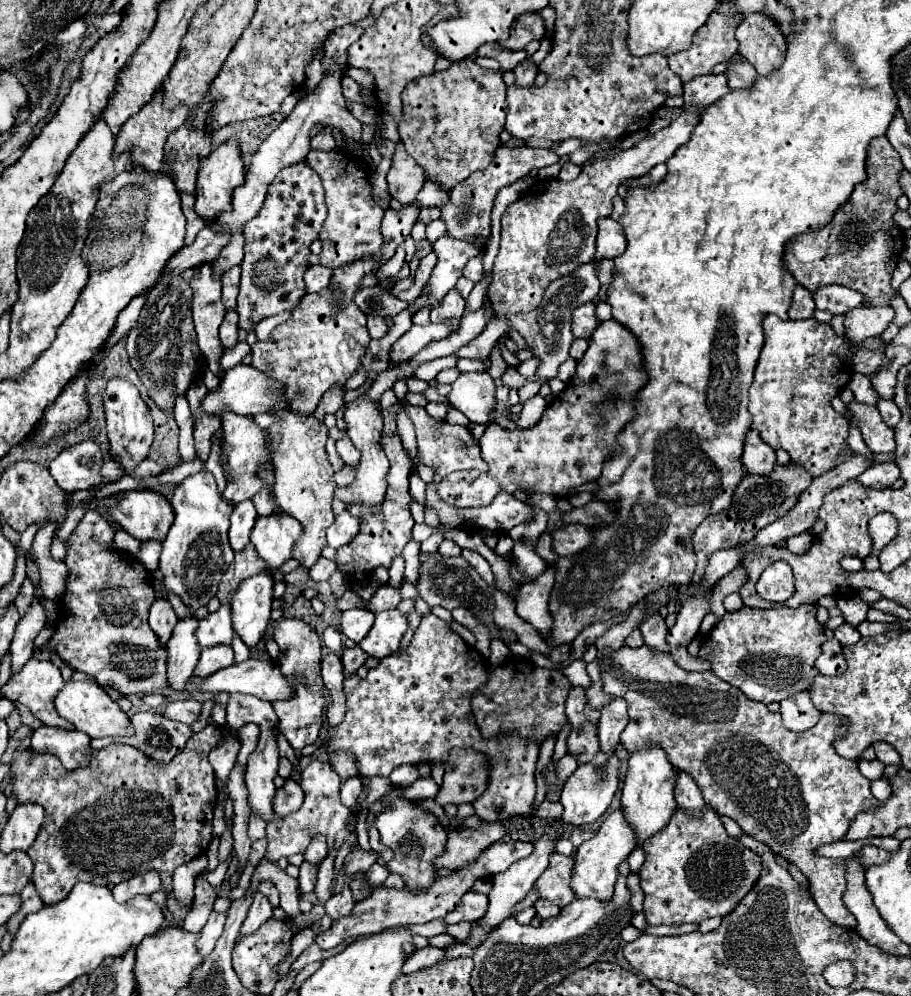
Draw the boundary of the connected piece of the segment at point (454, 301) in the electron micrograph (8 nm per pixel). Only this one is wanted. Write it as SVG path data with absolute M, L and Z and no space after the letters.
M453 288L453 290L449 290L449 296L445 296L445 300L441 300L441 304L431 310L431 320L433 320L433 322L437 322L437 320L447 320L447 322L451 324L451 328L457 330L455 320L461 318L463 310L465 310L465 300L463 300L463 296L459 294L459 290Z

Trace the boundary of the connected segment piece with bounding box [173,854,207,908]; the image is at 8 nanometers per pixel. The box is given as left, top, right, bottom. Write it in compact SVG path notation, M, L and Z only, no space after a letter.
M201 854L197 856L195 860L191 860L189 864L183 864L181 868L175 870L175 876L173 876L173 894L175 898L185 904L187 908L191 906L193 902L193 882L195 882L195 876L207 866L207 856Z

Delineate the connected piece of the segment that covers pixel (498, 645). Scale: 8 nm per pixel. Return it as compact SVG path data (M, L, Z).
M502 640L491 641L489 662L493 666L500 666L510 656L509 647Z

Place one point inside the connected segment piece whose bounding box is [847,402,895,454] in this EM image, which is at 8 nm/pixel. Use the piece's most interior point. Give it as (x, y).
(878, 436)

